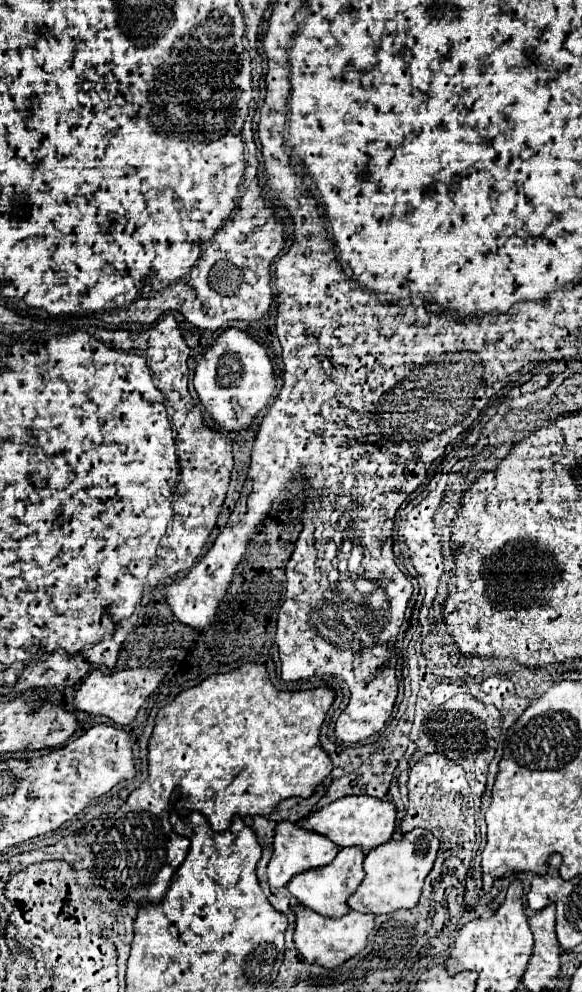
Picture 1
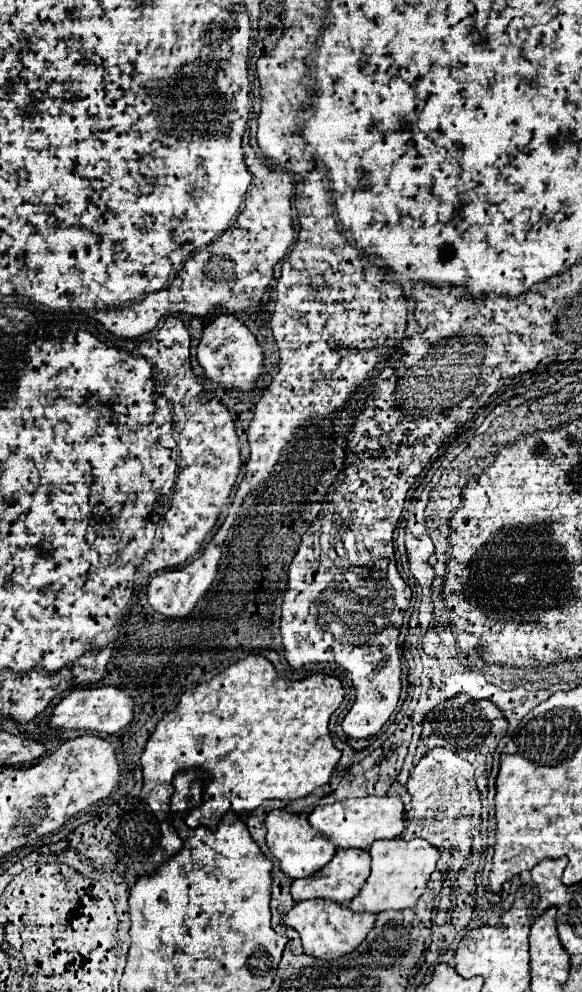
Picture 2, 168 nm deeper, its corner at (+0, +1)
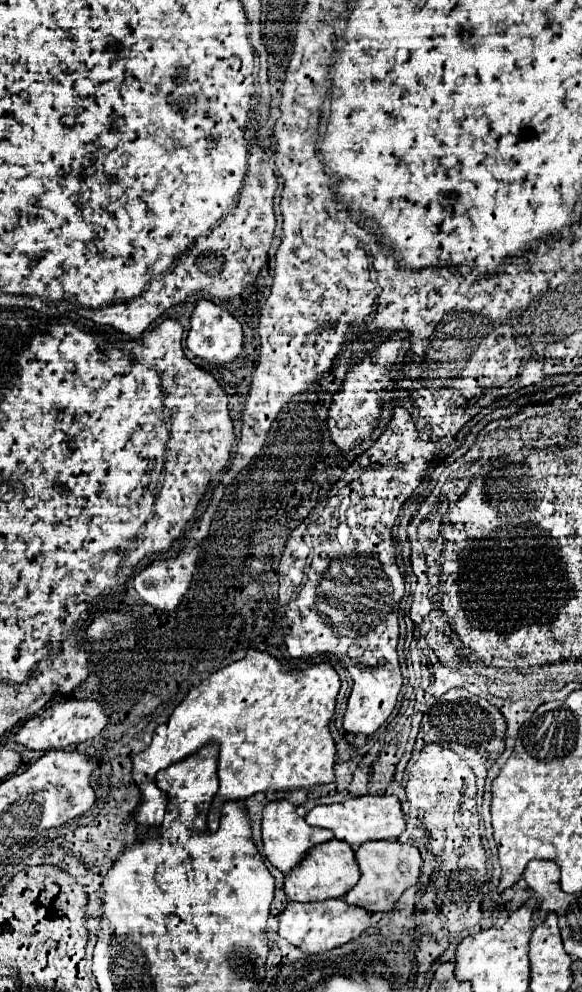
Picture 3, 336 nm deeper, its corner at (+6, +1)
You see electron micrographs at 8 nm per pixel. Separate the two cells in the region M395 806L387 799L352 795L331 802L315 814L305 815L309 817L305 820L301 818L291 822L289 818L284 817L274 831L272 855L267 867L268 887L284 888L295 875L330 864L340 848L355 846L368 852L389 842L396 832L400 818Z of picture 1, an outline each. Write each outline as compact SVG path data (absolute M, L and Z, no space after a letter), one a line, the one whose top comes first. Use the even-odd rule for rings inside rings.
M369 795L344 796L319 809L318 812L309 813L305 820L299 820L302 828L308 832L325 836L331 842L335 842L340 848L355 846L370 851L377 846L389 842L391 836L396 832L400 814L396 805L387 799L375 798Z
M284 817L277 824L274 831L272 855L267 867L268 887L274 889L284 888L288 886L295 875L330 864L339 853L339 849L340 847L335 842L331 842L325 836L308 832L305 828L302 828L299 820L296 819L291 822L289 818Z

